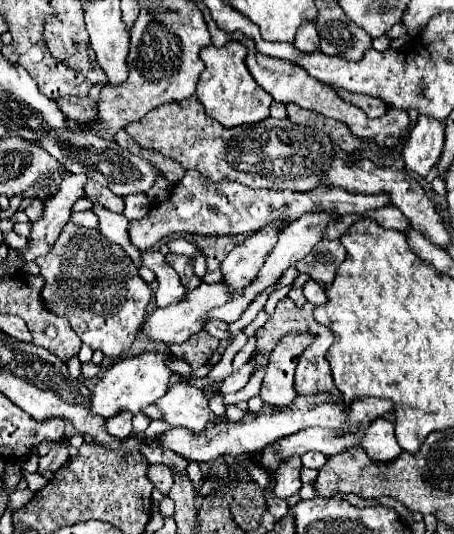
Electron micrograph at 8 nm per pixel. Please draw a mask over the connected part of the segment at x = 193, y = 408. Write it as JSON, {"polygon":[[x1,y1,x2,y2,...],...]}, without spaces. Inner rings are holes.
{"polygon":[[185,383,171,385,165,397,157,399,155,407,159,407,159,411,163,413,163,421,169,427,181,425,193,431,201,431,209,421,219,421,203,399,201,389]]}

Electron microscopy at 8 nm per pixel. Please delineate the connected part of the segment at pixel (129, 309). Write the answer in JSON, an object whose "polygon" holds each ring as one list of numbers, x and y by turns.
{"polygon":[[67,223,67,227,61,231,59,239,49,249,49,253,37,259,35,263,39,265,41,275,45,277,45,289,41,291,41,297,47,309,51,309,57,315,65,315,71,323,71,329,79,335,79,339,85,345,101,349,107,357,119,357,127,349,131,349,147,315,147,305,151,301,151,287,139,277,135,263,123,251,121,245,109,241,97,229]]}

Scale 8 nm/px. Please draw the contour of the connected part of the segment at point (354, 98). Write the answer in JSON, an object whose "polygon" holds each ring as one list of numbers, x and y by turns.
{"polygon":[[333,87,333,89,339,93,339,97,343,97,343,99,347,99,349,103,353,103,353,105,361,107,361,109,363,109,371,119,381,117,381,115,383,115,383,113,387,113,387,109,389,109,389,107,385,107,383,99,373,99,371,95,357,95,357,93,341,91,339,87]]}

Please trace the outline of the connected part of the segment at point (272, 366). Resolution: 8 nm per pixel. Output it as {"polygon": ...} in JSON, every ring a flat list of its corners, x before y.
{"polygon":[[285,335,281,345,271,351,267,373,261,385,261,399,265,405,279,407,295,399,295,367,301,351,305,351,309,341,313,341,313,335]]}

